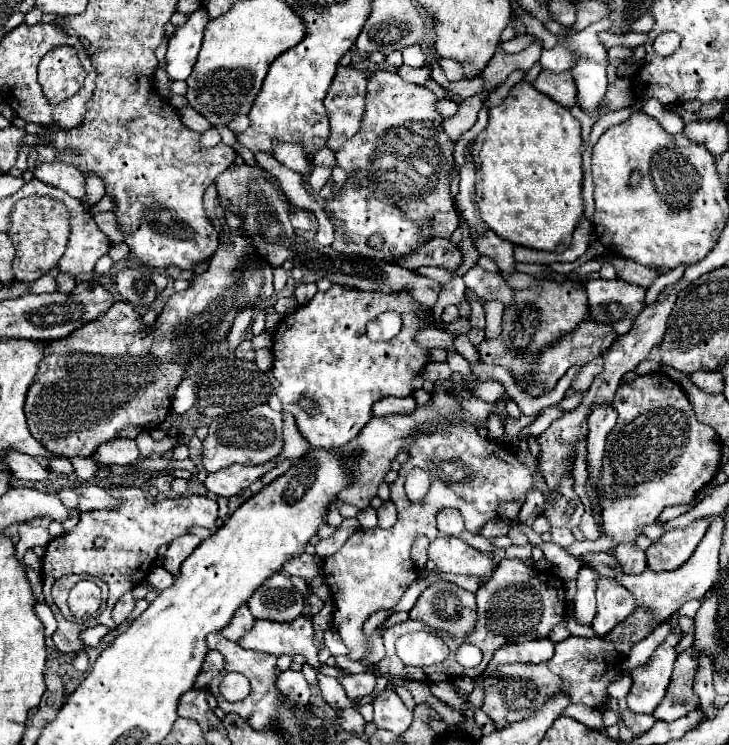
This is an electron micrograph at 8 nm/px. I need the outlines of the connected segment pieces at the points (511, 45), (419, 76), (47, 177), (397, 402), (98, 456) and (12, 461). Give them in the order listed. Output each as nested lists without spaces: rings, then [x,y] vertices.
[[[524,34],[524,36],[516,36],[516,38],[512,38],[512,40],[508,40],[508,42],[500,42],[500,50],[504,50],[504,52],[508,52],[508,54],[516,54],[516,52],[520,52],[520,50],[524,50],[530,42],[534,40],[534,36],[532,34]]]
[[[402,64],[400,68],[398,68],[398,74],[402,76],[402,78],[406,78],[408,82],[414,82],[414,84],[424,84],[428,78],[430,78],[430,64],[426,64],[426,66],[420,66],[420,68],[410,68],[410,66],[406,66],[406,64]]]
[[[50,162],[40,164],[34,168],[34,176],[50,186],[56,186],[64,192],[68,192],[74,198],[86,196],[86,178],[80,168],[74,168],[66,162]]]
[[[388,396],[386,400],[378,400],[378,404],[374,404],[372,414],[376,418],[384,418],[390,414],[410,414],[414,408],[416,408],[416,400],[412,396],[408,396],[408,398]]]
[[[116,438],[112,442],[106,442],[94,452],[94,460],[104,462],[104,464],[120,464],[120,466],[130,466],[136,458],[140,456],[138,446],[132,438]]]
[[[8,448],[4,452],[4,464],[8,466],[8,470],[14,478],[22,478],[22,480],[46,480],[50,474],[32,456],[20,454],[14,448]]]

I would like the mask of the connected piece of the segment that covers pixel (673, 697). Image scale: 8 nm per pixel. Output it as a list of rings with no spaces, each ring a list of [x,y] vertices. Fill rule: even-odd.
[[[690,652],[678,654],[678,658],[674,662],[674,672],[672,672],[672,678],[670,678],[668,692],[666,692],[664,700],[660,702],[660,706],[654,710],[656,720],[672,722],[672,720],[688,714],[690,710],[698,708],[698,696],[692,692],[694,676],[696,676],[694,656]],[[670,706],[682,706],[682,708],[670,710]]]

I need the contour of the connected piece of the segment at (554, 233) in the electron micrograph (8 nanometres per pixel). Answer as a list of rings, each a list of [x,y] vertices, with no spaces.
[[[520,82],[500,106],[490,110],[488,126],[478,134],[476,144],[478,168],[474,200],[486,226],[518,246],[546,252],[568,250],[572,242],[572,232],[584,216],[582,138],[580,122],[572,116],[572,112],[550,100],[550,96],[532,88],[532,84]]]

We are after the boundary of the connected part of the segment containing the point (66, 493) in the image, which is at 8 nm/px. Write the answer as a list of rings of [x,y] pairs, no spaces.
[[[62,489],[58,494],[58,498],[67,508],[78,507],[78,492],[75,489]]]

